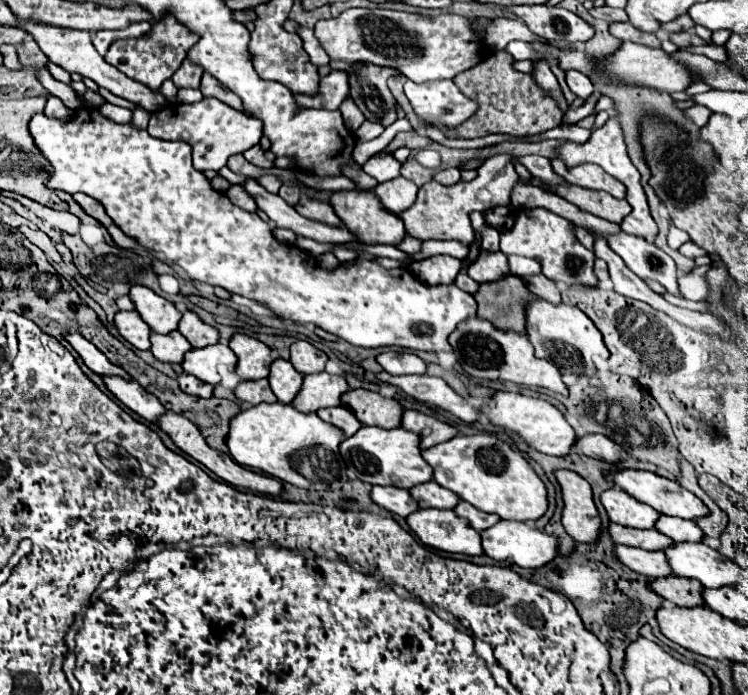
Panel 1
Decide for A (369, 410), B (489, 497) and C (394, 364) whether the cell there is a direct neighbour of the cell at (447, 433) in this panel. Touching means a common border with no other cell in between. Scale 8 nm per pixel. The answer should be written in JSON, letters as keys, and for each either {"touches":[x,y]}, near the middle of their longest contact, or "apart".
{"A":{"touches":[401,417]},"B":{"touches":[440,442]},"C":"apart"}

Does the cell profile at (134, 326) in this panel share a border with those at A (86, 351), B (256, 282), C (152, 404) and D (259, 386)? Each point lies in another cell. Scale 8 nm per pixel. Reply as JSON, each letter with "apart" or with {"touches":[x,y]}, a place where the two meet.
{"A":"apart","B":"apart","C":"apart","D":"apart"}

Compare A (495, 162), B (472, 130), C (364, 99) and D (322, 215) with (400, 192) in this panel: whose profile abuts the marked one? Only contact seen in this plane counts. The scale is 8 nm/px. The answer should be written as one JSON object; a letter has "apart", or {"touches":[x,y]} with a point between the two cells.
{"A":{"touches":[412,204]},"B":"apart","C":"apart","D":"apart"}

